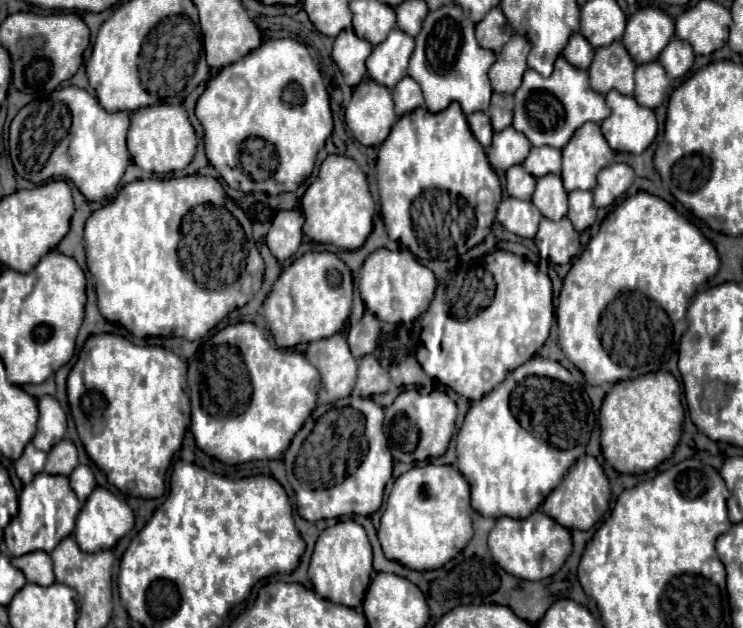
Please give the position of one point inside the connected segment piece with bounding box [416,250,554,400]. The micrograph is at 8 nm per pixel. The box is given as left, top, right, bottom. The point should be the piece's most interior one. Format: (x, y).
(476, 354)

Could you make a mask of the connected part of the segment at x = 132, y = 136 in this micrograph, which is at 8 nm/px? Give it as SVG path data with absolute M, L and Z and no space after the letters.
M154 104L150 108L138 108L130 114L128 152L132 162L144 172L168 174L184 170L196 152L196 132L182 106Z

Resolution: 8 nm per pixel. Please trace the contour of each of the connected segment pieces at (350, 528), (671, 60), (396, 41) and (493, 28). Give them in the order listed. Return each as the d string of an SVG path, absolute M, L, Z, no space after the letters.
M342 520L326 528L318 536L308 568L308 576L318 596L334 604L356 608L364 600L366 588L370 584L370 574L372 574L372 548L366 530L360 524L356 524L354 520Z
M670 40L670 44L660 52L660 64L666 68L666 74L670 78L680 78L684 74L688 74L688 70L694 64L694 52L690 48L690 44L686 44L684 40Z
M394 28L382 44L374 46L370 60L366 60L368 76L392 90L394 84L402 80L402 76L406 76L412 50L414 38L406 36L406 32L402 32L400 28Z
M492 8L484 16L484 20L476 24L478 44L482 44L482 48L488 48L496 54L510 40L510 36L512 36L512 28L510 28L506 16L502 16L500 8Z

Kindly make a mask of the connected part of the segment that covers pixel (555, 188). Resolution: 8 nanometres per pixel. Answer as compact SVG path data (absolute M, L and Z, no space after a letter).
M558 174L538 178L532 204L550 220L564 218L568 212L568 192L562 186L562 178Z

